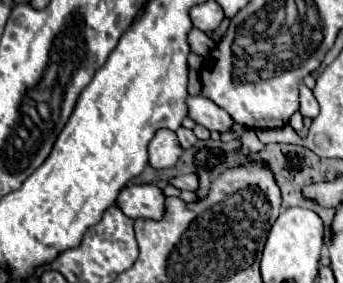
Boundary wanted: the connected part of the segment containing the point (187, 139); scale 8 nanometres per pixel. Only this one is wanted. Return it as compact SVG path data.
M180 126L180 128L176 130L176 134L178 134L178 140L180 140L182 148L186 148L186 150L198 144L198 138L194 136L194 132L192 132L192 130L188 130L188 128L184 128L184 126Z

